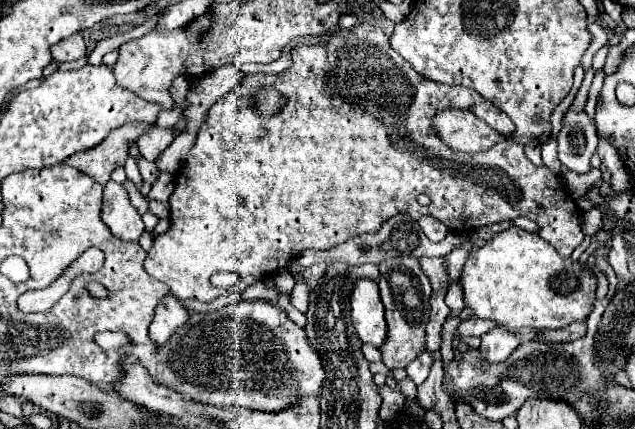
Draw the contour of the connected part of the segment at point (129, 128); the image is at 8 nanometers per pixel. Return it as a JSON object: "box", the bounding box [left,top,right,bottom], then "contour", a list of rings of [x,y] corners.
{"box":[66,122,154,186],"contour":[[[128,122],[116,128],[114,132],[110,132],[106,142],[102,142],[102,146],[94,150],[86,150],[82,154],[74,154],[74,158],[68,158],[66,164],[74,164],[78,170],[86,172],[96,182],[106,186],[112,170],[124,166],[130,146],[136,144],[138,138],[144,132],[148,132],[152,126],[154,124],[150,122]]]}

